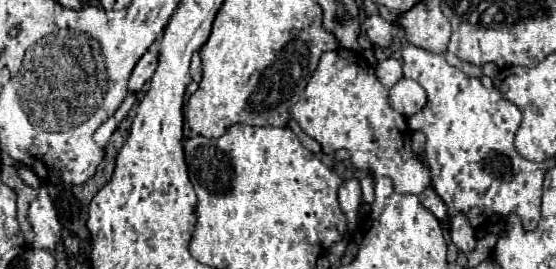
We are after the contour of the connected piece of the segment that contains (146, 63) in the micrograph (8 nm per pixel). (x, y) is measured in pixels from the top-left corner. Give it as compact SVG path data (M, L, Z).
M153 44L147 50L147 54L135 64L135 68L131 72L131 78L129 78L129 94L135 94L135 96L143 94L145 84L151 80L155 68L157 68L157 52L159 52L159 46Z

